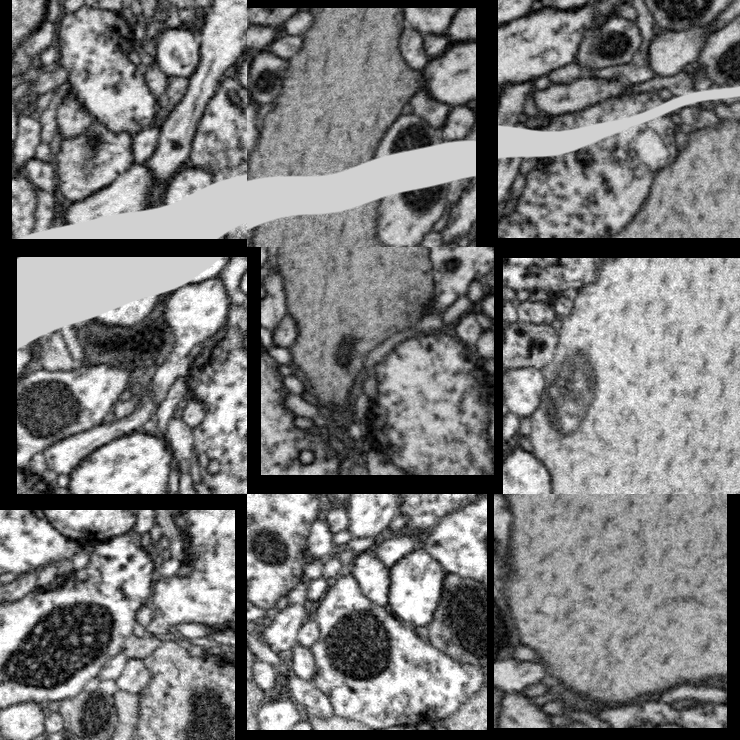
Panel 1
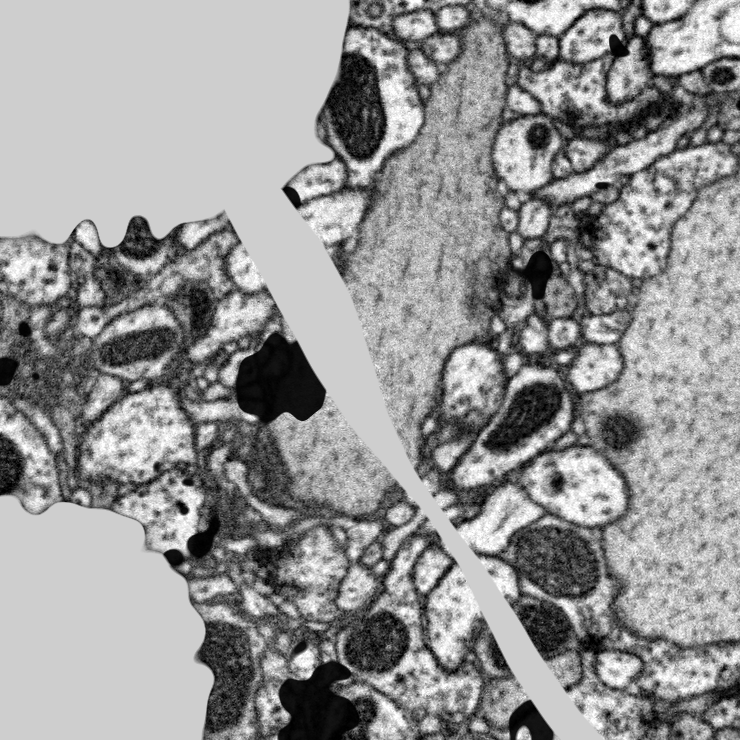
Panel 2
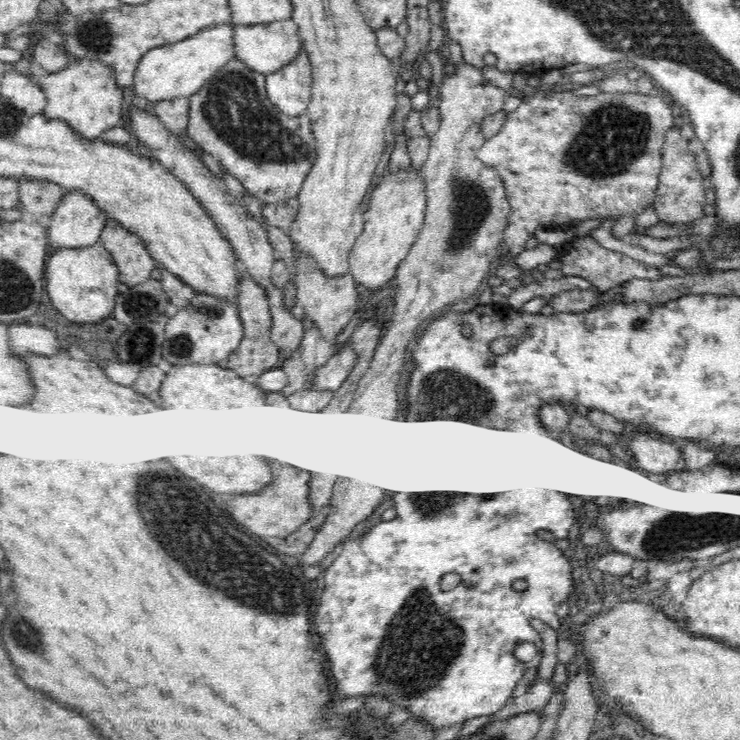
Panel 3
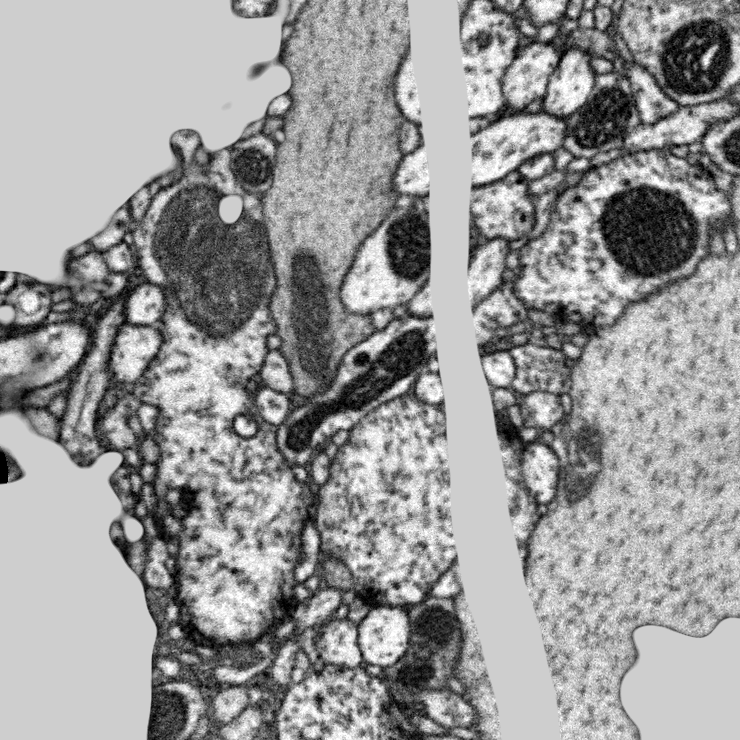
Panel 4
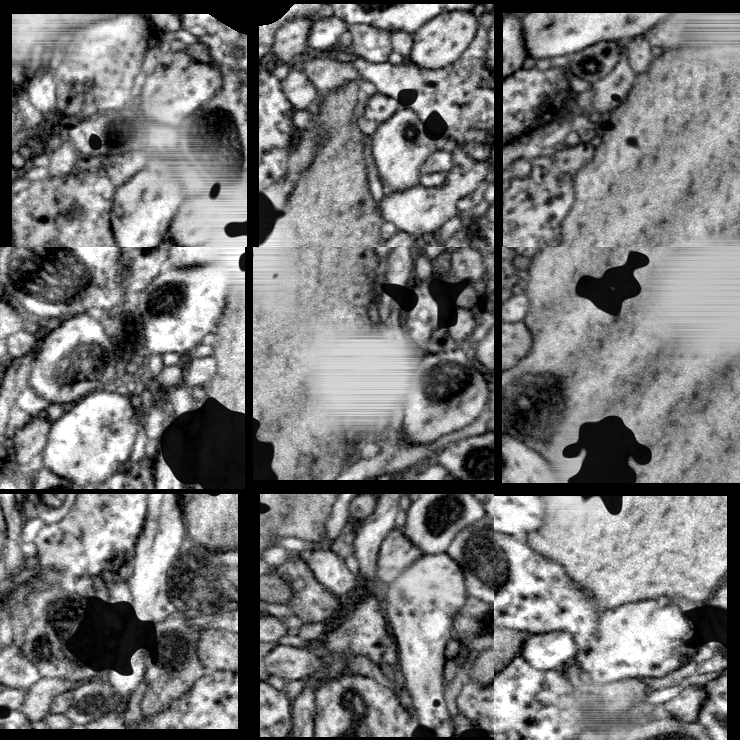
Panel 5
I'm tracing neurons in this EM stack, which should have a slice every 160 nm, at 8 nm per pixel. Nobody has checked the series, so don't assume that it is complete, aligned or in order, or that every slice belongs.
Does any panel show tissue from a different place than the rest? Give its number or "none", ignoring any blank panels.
3

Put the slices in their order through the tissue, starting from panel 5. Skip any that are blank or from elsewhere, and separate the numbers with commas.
5, 2, 1, 4

